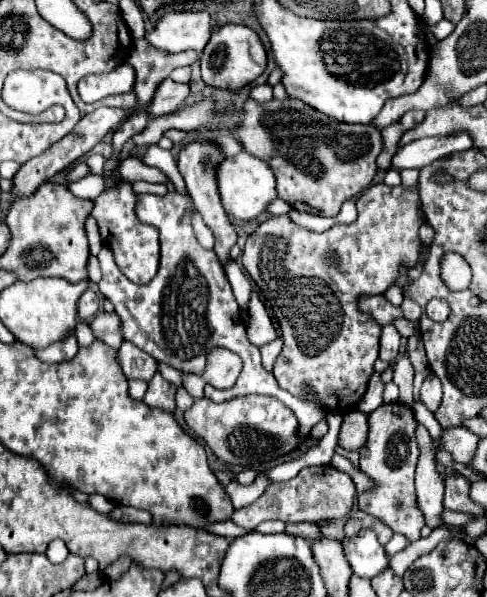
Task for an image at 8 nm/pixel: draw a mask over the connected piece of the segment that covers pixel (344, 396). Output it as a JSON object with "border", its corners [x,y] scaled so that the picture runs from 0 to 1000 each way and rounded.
{"border":[[[778,307],[778,310],[762,310],[737,333],[733,333],[733,350],[737,350],[737,363],[733,370],[725,370],[721,377],[684,377],[680,384],[663,387],[663,390],[647,390],[647,387],[634,387],[634,384],[622,384],[622,380],[610,380],[606,374],[598,374],[589,367],[589,360],[573,360],[573,363],[552,363],[548,370],[540,370],[511,397],[507,397],[507,407],[503,407],[503,417],[499,417],[499,427],[495,427],[495,441],[503,447],[503,454],[515,461],[515,467],[528,474],[536,494],[544,497],[544,508],[556,514],[565,534],[573,538],[573,548],[577,548],[577,561],[581,561],[581,588],[577,595],[569,598],[565,605],[565,618],[561,618],[561,628],[573,642],[573,648],[598,655],[602,662],[622,662],[622,642],[634,642],[643,652],[647,652],[647,662],[651,668],[663,675],[663,682],[671,682],[676,688],[725,688],[733,682],[733,672],[745,665],[749,652],[754,652],[754,638],[758,631],[766,628],[766,608],[778,595],[778,564],[782,564],[782,548],[758,531],[758,528],[745,528],[741,521],[733,521],[733,497],[737,494],[786,494],[803,477],[807,471],[815,467],[819,461],[819,444],[832,441],[836,447],[852,447],[856,434],[860,434],[860,417],[864,417],[864,404],[860,404],[860,380],[873,374],[873,363],[869,363],[869,353],[864,353],[864,337],[860,337],[860,327],[856,327],[856,313],[852,317],[832,317],[832,313],[795,313],[791,307]]]}

